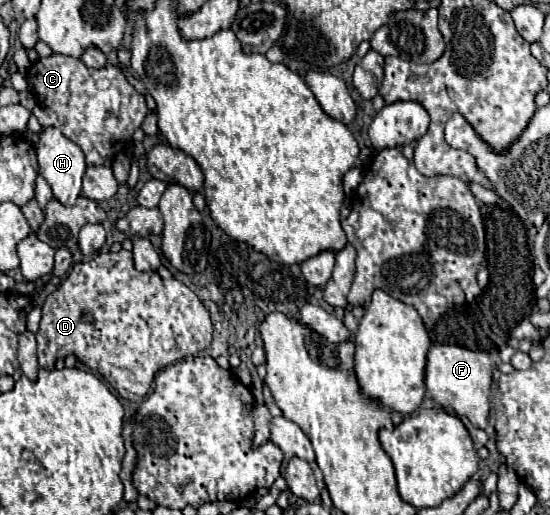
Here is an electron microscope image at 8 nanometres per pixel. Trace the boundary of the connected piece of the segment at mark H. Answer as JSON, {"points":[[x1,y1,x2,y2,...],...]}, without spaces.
{"points":[[45,128,39,134,39,142,35,144,35,152,37,152,37,160,39,160,39,170,41,170,43,178,47,180,47,184,51,186,53,196,61,204,73,206,75,200,79,198,81,178,85,174,85,154,83,154,83,150,77,144,73,144,69,138,65,138,59,128]]}

